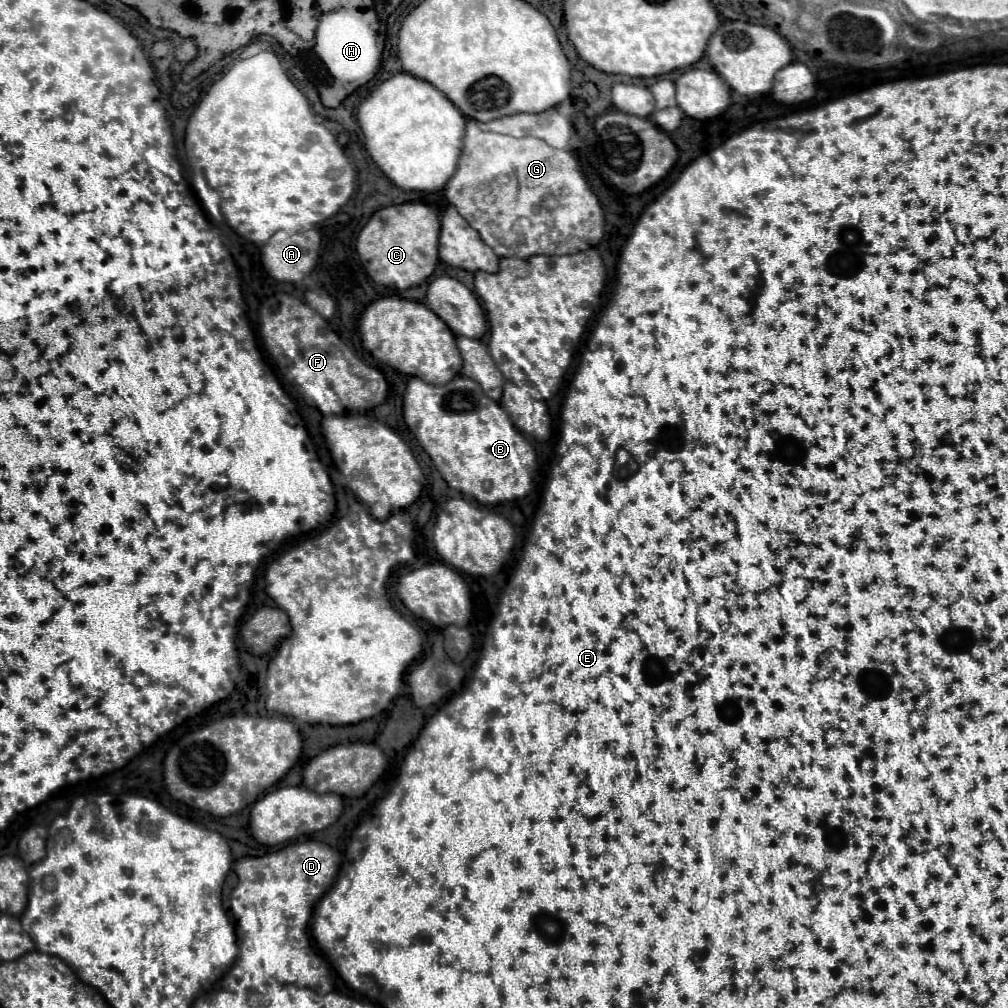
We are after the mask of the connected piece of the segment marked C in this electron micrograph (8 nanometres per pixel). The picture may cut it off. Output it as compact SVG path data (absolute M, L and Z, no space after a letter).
M405 202L377 210L365 228L357 236L357 254L367 274L381 286L405 290L425 282L437 262L437 238L439 238L437 212L421 202Z

